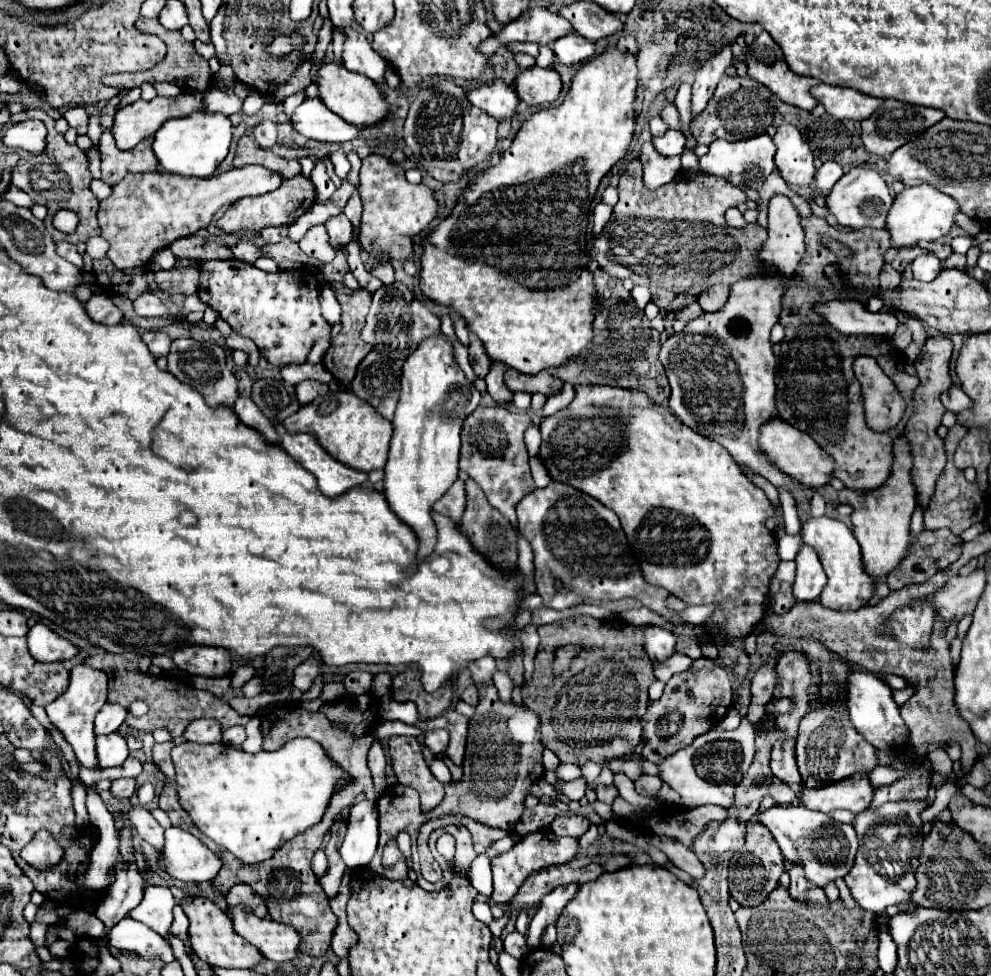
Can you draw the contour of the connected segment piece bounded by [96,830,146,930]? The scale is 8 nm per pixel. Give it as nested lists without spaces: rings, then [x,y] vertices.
[[[132,830],[120,832],[120,856],[122,862],[116,866],[116,880],[102,894],[96,906],[96,916],[102,920],[106,930],[114,928],[114,924],[124,920],[128,912],[142,902],[144,886],[146,886],[134,858]]]

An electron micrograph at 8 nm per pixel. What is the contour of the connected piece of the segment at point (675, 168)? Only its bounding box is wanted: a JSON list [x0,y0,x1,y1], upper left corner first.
[640,142,680,190]

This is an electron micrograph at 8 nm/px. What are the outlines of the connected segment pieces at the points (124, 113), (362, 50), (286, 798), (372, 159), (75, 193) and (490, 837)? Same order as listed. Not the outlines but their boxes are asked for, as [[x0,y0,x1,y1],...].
[[114,90,204,150],[342,26,386,82],[172,738,352,864],[358,154,438,260],[12,110,100,244],[466,822,510,852]]

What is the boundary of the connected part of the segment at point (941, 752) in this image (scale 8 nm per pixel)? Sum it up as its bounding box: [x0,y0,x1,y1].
[928,748,952,778]

